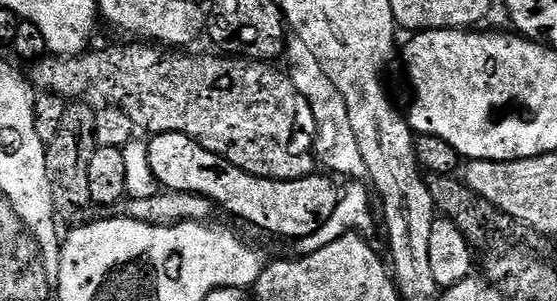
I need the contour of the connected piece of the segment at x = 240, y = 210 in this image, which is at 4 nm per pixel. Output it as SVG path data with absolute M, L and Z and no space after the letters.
M178 133L150 136L147 144L151 171L158 186L175 193L203 195L211 199L218 210L226 209L231 216L265 233L294 239L310 237L327 223L332 212L337 209L339 189L333 186L332 176L314 175L298 181L272 181L266 177L253 177L227 159L207 151L187 135Z

